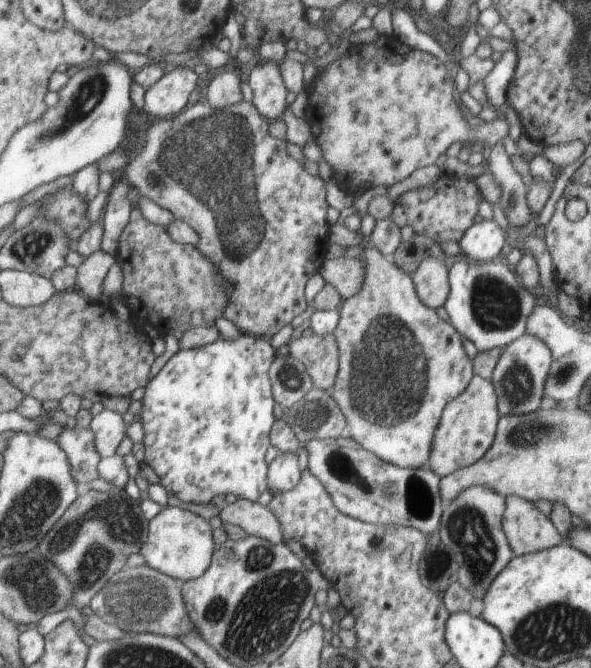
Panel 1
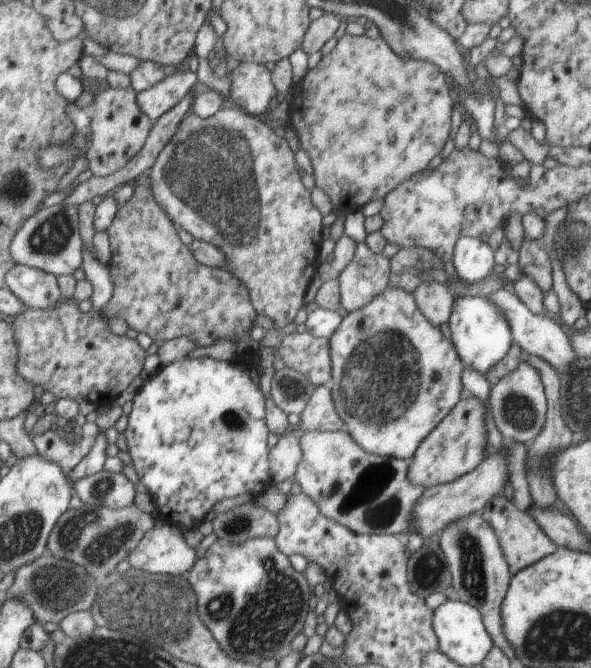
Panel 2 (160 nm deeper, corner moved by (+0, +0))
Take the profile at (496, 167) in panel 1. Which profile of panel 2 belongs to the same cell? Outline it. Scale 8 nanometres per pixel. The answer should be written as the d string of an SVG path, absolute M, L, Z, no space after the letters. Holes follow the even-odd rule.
M524 234L519 253L520 271L530 276L542 293L552 289L552 266L546 250L542 249L536 240L528 240Z

